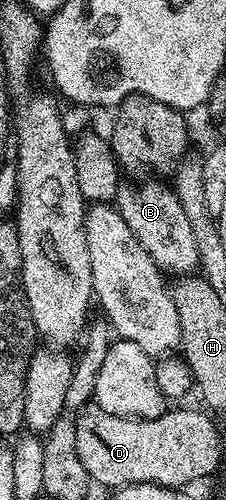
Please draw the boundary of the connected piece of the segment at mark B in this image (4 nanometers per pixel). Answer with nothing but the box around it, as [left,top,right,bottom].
[116,181,197,276]

